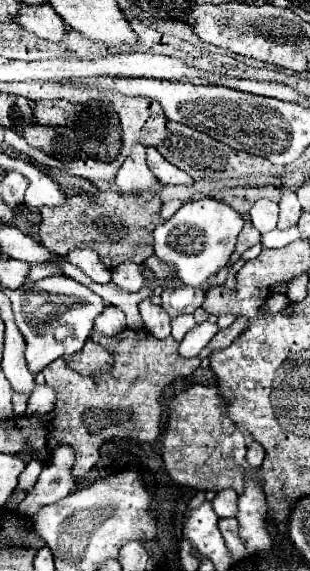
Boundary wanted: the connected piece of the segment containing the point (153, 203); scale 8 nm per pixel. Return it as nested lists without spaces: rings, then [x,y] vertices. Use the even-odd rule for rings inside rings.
[[[97,190],[95,194],[71,194],[65,198],[65,204],[57,208],[47,208],[47,206],[41,208],[41,216],[43,216],[43,222],[39,226],[41,244],[53,254],[67,254],[73,248],[93,248],[107,270],[117,268],[117,264],[125,260],[143,264],[153,254],[153,236],[151,236],[153,228],[165,222],[159,216],[159,208],[161,208],[159,196],[147,198],[143,194],[137,196],[137,194],[121,194],[111,190]]]

